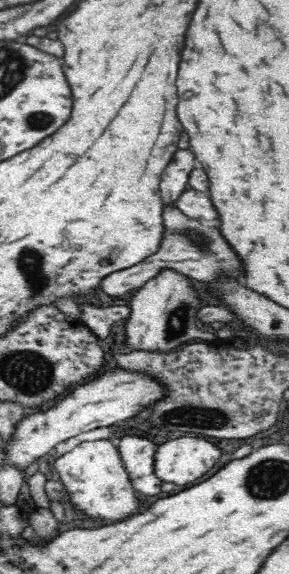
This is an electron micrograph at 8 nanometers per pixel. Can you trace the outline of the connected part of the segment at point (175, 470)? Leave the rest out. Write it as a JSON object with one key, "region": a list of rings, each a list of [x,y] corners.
{"region":[[[204,438],[171,439],[155,451],[155,474],[163,482],[187,485],[207,475],[221,459],[221,449]]]}

